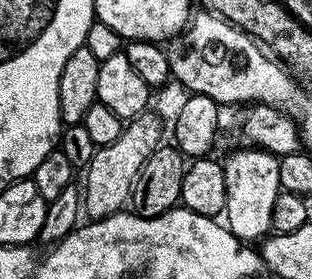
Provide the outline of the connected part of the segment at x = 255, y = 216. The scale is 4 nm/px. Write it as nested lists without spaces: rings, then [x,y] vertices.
[[[240,147],[240,152],[231,152],[222,161],[225,174],[225,223],[241,242],[259,242],[272,231],[273,201],[280,192],[280,157],[262,148]]]

